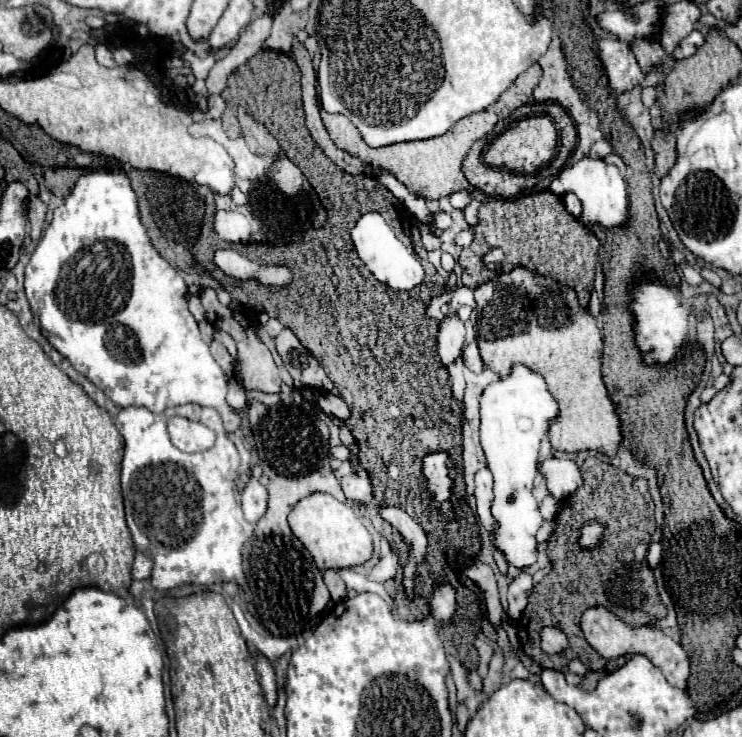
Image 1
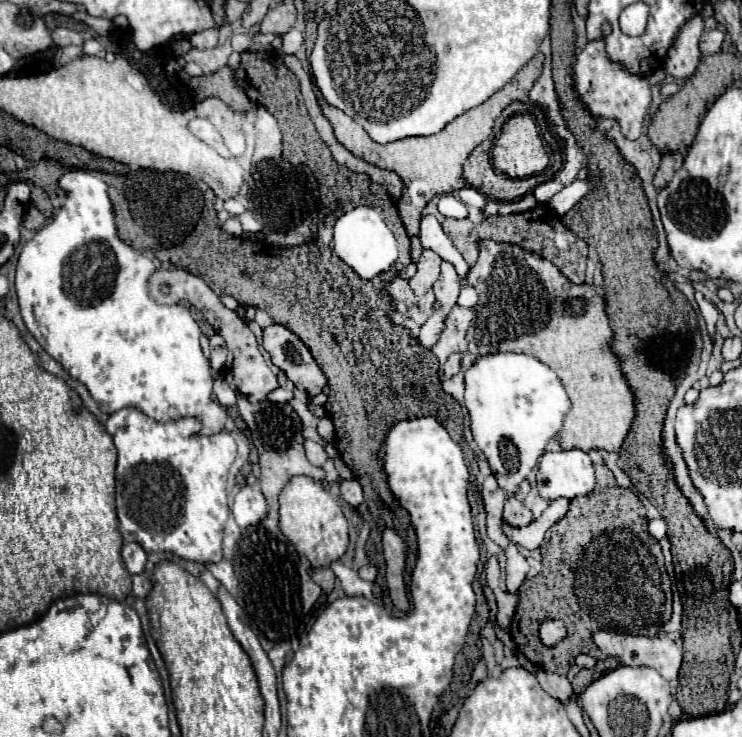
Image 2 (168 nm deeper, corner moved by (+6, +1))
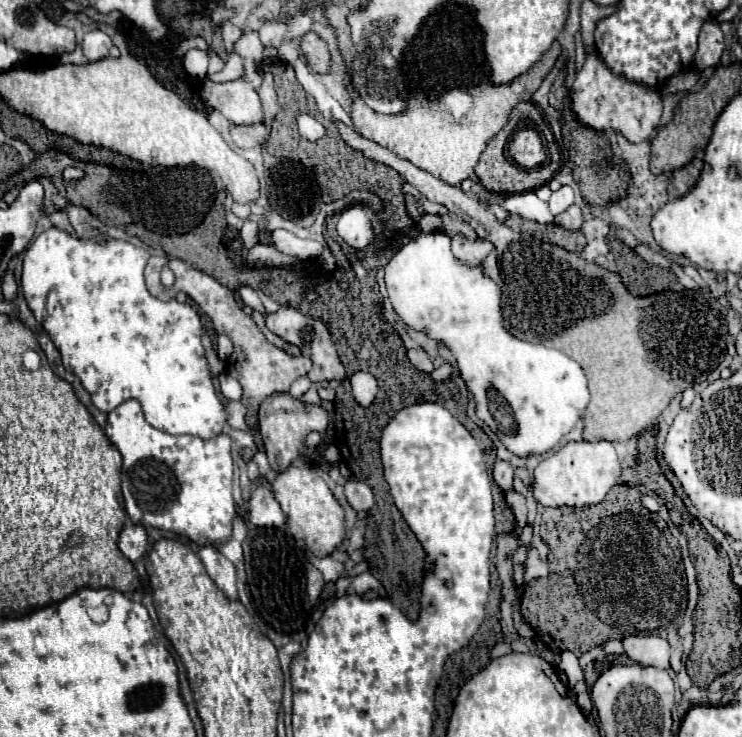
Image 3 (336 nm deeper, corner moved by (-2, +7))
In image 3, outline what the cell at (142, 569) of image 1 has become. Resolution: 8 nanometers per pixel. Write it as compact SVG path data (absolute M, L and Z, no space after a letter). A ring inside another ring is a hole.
M127 523L119 535L119 549L121 553L129 559L129 561L139 561L147 549L149 549L149 541L147 541L147 531L143 525L133 525Z

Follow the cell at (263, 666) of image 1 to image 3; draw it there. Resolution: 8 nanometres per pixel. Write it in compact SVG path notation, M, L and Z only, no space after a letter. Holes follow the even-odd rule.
M201 547L199 557L201 557L201 561L203 561L203 565L205 565L207 573L209 573L209 577L223 591L223 595L229 601L239 601L233 563L229 559L225 559L215 547Z

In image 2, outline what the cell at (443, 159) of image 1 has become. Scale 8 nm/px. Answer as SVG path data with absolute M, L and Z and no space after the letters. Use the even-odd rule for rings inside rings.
M537 53L501 91L491 95L481 107L475 107L473 111L465 111L465 115L459 115L457 119L453 119L453 123L449 123L449 127L445 127L445 131L439 131L437 135L431 135L431 137L409 137L409 139L399 139L399 141L393 141L387 145L379 145L373 139L369 139L367 131L359 123L355 123L349 115L345 115L341 109L327 105L323 98L319 98L319 102L323 107L325 117L333 125L335 137L341 145L345 145L353 155L365 159L367 163L395 171L405 181L405 191L403 191L403 197L397 201L397 209L405 223L407 233L413 237L413 235L419 235L419 221L421 221L423 207L433 197L467 187L467 183L463 179L465 159L479 143L483 143L491 135L495 119L509 103L529 101L529 91L543 71L543 59L545 59L543 53Z

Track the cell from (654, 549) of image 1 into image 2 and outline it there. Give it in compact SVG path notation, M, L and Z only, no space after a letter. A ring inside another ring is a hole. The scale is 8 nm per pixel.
M657 517L657 519L649 519L649 521L647 521L647 525L649 525L649 533L651 533L655 539L665 537L667 523L665 523L661 517Z

